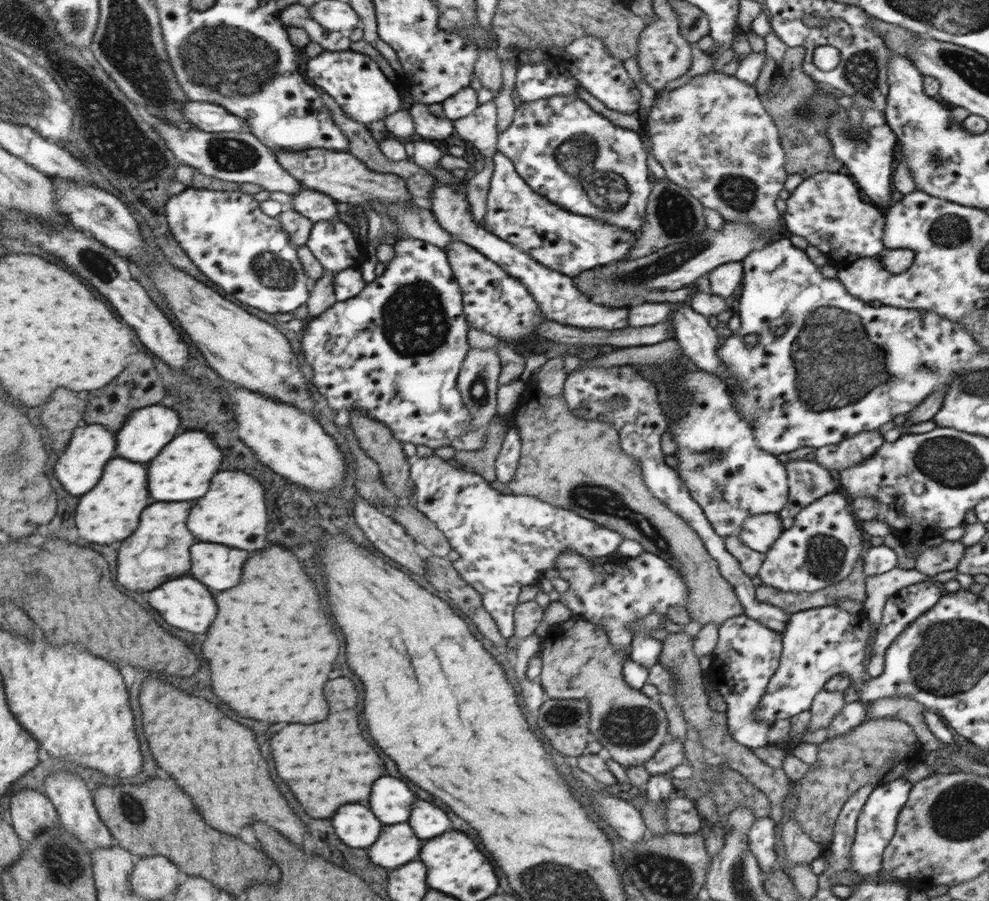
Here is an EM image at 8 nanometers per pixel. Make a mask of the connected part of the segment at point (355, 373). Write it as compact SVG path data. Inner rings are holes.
M396 238L392 240L395 256L386 263L386 269L381 276L376 277L372 282L368 283L364 290L356 295L354 299L347 301L338 301L330 310L326 311L319 317L312 318L306 328L306 332L301 336L302 350L305 355L306 362L309 362L314 370L314 384L318 391L328 400L328 404L337 412L339 410L348 409L349 412L366 411L366 415L370 415L372 419L384 423L386 427L391 428L394 435L403 442L410 442L418 446L428 446L428 448L442 448L442 446L450 446L450 442L460 438L466 434L472 427L472 415L468 411L460 391L456 389L456 380L462 368L462 363L468 353L468 340L466 340L466 332L468 332L468 323L466 315L466 304L462 304L463 291L460 288L459 281L456 280L454 269L451 267L450 258L444 249L440 249L434 244L422 242L420 239L403 239ZM338 336L347 336L348 344L344 351L334 354L334 350L330 348L328 340L330 337L338 338Z

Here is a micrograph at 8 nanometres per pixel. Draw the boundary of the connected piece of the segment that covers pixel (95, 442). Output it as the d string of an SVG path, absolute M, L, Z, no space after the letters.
M94 424L88 428L78 428L68 452L56 466L56 476L62 478L62 484L76 496L84 496L92 492L106 474L106 466L110 460L118 456L118 436L102 424Z

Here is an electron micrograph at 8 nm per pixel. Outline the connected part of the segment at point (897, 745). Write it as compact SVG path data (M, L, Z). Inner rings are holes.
M898 718L869 719L855 728L850 735L827 739L819 744L816 764L810 765L809 770L798 780L798 808L794 812L794 819L800 823L802 831L812 840L829 845L844 803L867 784L876 784L877 787L902 777L907 767L913 763L923 762L921 750L922 742L918 740L915 729L911 728L907 721L898 720Z

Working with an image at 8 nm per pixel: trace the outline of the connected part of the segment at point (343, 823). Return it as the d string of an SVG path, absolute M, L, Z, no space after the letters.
M362 804L342 806L334 818L334 824L340 838L344 838L352 848L368 849L378 840L382 830L382 822L368 806Z

